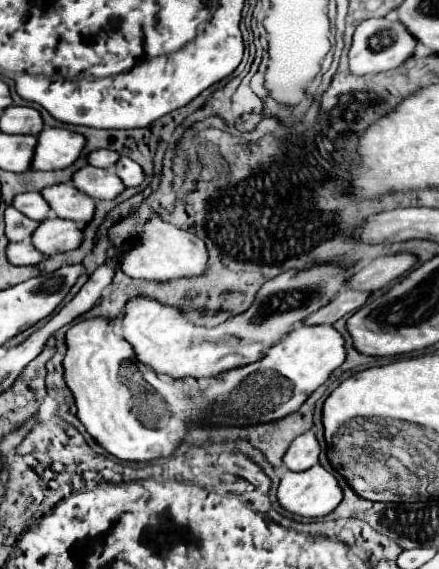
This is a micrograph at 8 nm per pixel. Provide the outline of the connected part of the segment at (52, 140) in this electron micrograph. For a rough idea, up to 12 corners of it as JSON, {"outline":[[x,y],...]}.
{"outline":[[44,128],[36,170],[72,166],[86,146],[82,134]]}

